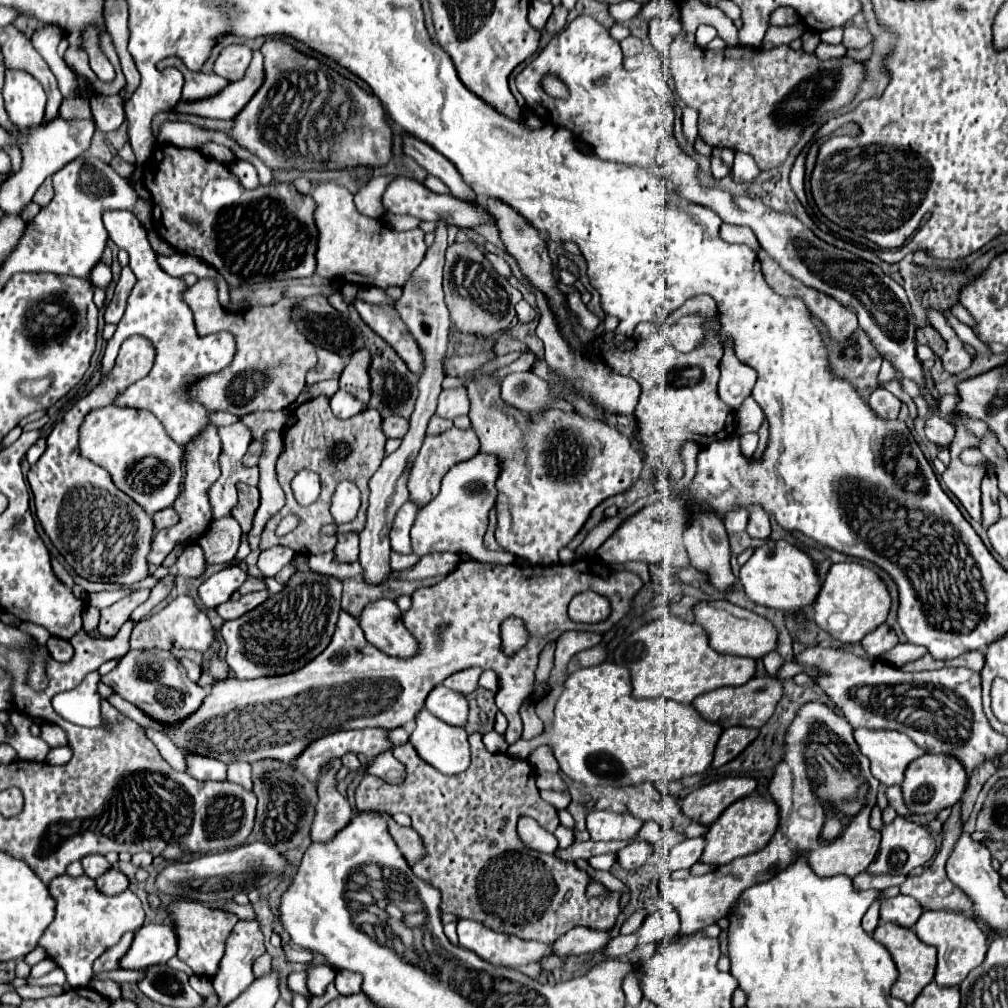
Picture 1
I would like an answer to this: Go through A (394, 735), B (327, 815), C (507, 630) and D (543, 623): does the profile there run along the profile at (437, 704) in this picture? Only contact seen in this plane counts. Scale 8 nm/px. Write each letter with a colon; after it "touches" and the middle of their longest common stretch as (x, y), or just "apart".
A: apart
B: apart
C: apart
D: touches (429, 693)

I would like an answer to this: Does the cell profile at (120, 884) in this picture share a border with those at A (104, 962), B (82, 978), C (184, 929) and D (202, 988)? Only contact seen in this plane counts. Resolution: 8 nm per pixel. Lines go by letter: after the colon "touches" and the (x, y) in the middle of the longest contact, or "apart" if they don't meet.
A: apart
B: touches (105, 894)
C: apart
D: apart

